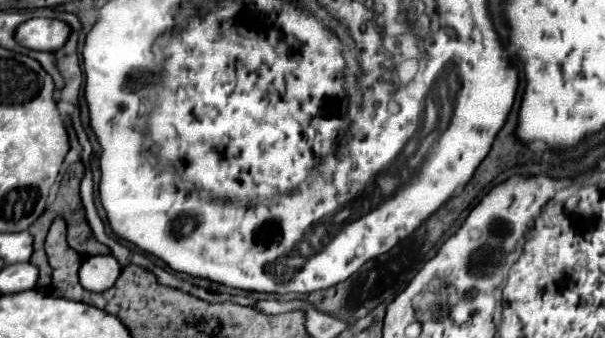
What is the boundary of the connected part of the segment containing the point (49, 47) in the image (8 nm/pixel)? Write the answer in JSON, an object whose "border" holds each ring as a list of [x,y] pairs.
{"border":[[[31,18],[23,22],[17,28],[17,42],[31,50],[45,50],[55,52],[65,46],[67,38],[71,34],[69,24],[61,20],[49,20],[49,18]]]}

